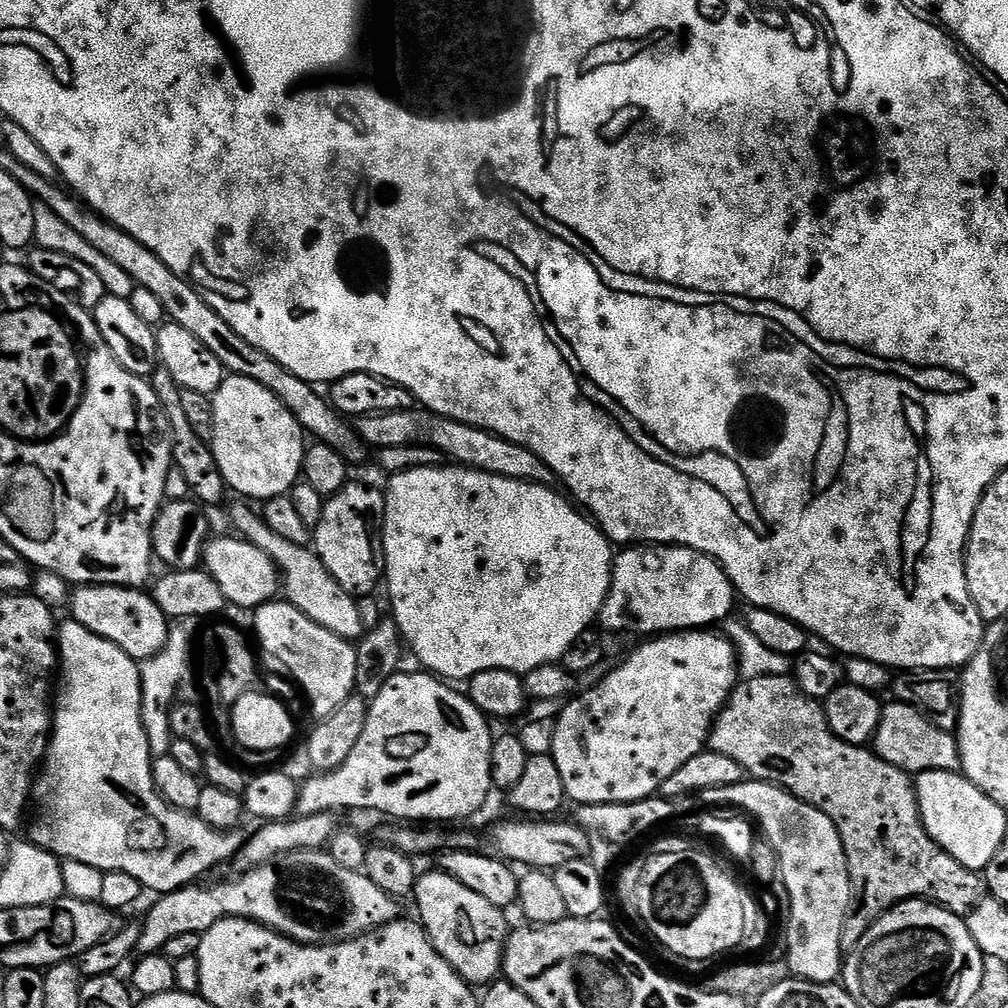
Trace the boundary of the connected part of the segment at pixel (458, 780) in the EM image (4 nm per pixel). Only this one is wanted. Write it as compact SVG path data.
M400 670L382 686L381 692L370 700L362 738L350 750L350 758L334 772L323 773L316 784L320 795L319 807L324 810L340 808L369 808L385 812L388 818L400 822L444 822L472 816L488 800L492 786L492 741L494 732L488 729L489 717L474 706L463 691L455 692L451 683L427 671Z

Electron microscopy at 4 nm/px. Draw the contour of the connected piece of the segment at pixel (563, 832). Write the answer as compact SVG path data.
M512 818L496 824L484 836L487 855L497 857L528 870L555 870L571 860L587 857L589 833L579 824L563 824L560 818Z

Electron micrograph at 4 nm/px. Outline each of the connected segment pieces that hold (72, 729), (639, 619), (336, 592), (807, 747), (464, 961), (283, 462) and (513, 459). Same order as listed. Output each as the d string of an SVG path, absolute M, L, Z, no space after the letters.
M65 619L58 628L58 668L64 671L60 693L54 696L48 754L34 780L31 799L36 804L31 843L46 848L61 861L86 862L101 872L125 872L155 894L177 892L211 868L233 859L244 844L245 833L206 826L195 811L167 804L152 780L150 746L140 717L142 690L140 664L114 642L86 630L78 621Z
M676 545L630 546L613 557L611 589L598 620L618 634L624 634L624 626L640 628L640 636L700 630L726 620L734 598L729 576L701 552Z
M236 503L240 504L232 508L235 535L241 540L249 540L251 544L258 546L258 550L262 550L276 563L283 599L298 610L302 610L306 618L318 622L318 626L330 630L330 634L340 636L349 642L359 641L366 632L366 620L358 618L357 597L351 596L346 590L342 590L342 586L338 586L338 582L334 582L330 570L322 566L322 562L311 547L294 546L294 542L286 542L286 538L278 538L278 534L274 534L274 530L266 526L263 515L257 509L255 512L254 509L247 508L247 506L252 507L247 503Z
M791 675L763 676L737 683L713 723L707 747L718 754L726 754L726 758L734 758L751 779L785 788L792 796L822 810L822 814L834 822L846 850L852 883L852 907L842 926L841 953L852 952L874 921L905 900L923 898L964 918L984 899L986 884L981 873L962 866L962 862L938 847L924 828L913 777L884 761L871 747L842 742L826 722L823 703L802 694Z
M439 870L421 871L416 877L414 901L420 911L419 923L430 938L434 950L450 962L450 966L467 984L488 986L501 975L504 962L504 944L510 935L505 909L486 902L482 894L474 894L462 886L458 878Z
M225 375L210 399L210 447L229 489L240 495L237 497L257 502L289 495L304 467L306 433L298 418L266 386L258 386L258 382L245 376Z
M416 406L398 408L394 412L372 412L369 416L357 416L354 420L354 427L356 435L359 436L363 444L372 450L389 448L390 446L423 444L430 448L437 448L439 452L444 453L449 461L455 462L457 465L473 468L486 474L494 474L502 478L514 478L515 480L528 480L532 484L551 485L554 480L552 471L546 466L546 462L542 462L542 458L538 458L538 454L526 450L526 446L518 446L514 442L503 440L501 436L495 436L492 432L463 424L457 420L451 420L445 416L438 416L434 412L421 410Z

